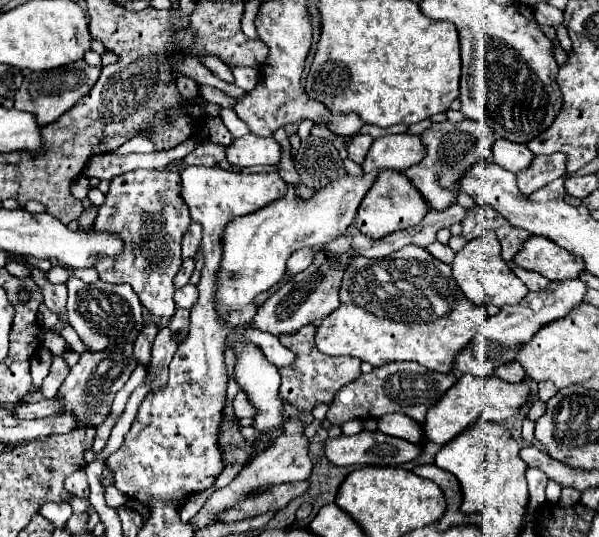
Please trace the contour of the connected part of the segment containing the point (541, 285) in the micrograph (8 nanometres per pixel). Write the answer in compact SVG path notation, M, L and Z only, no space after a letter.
M508 262L508 266L510 266L510 270L528 286L528 290L532 290L532 292L538 292L538 290L544 290L548 284L550 284L550 280L548 278L544 278L544 276L538 276L536 272L530 272L530 270L524 270L524 268L520 268L520 266L516 266L514 262Z

